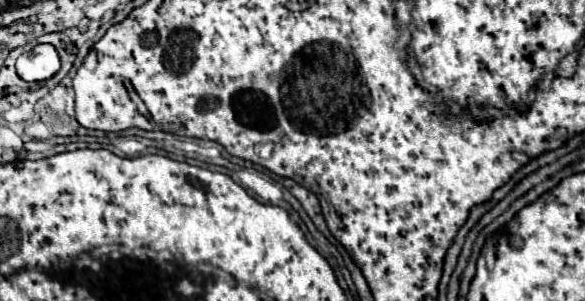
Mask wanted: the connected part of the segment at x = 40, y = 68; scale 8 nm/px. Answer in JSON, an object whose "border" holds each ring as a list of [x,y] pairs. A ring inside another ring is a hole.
{"border":[[[36,45],[28,53],[22,53],[16,61],[16,71],[24,81],[46,81],[60,69],[60,59],[54,47]]]}

